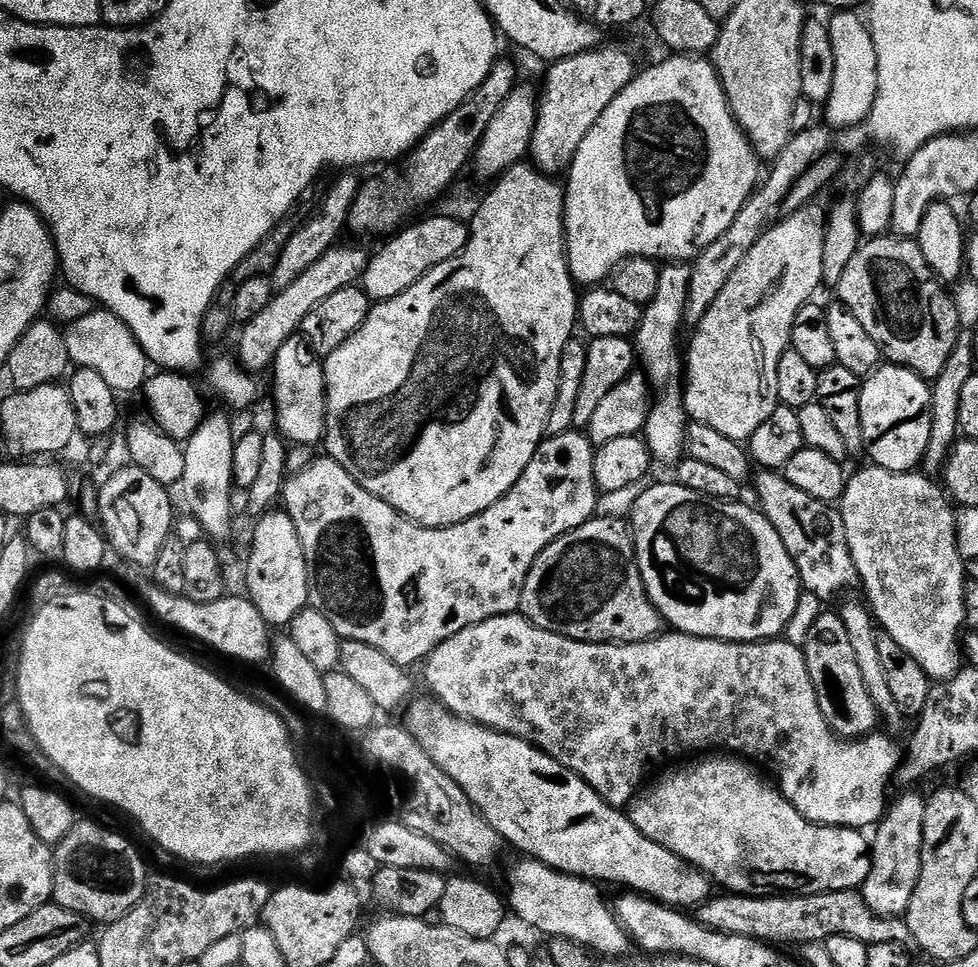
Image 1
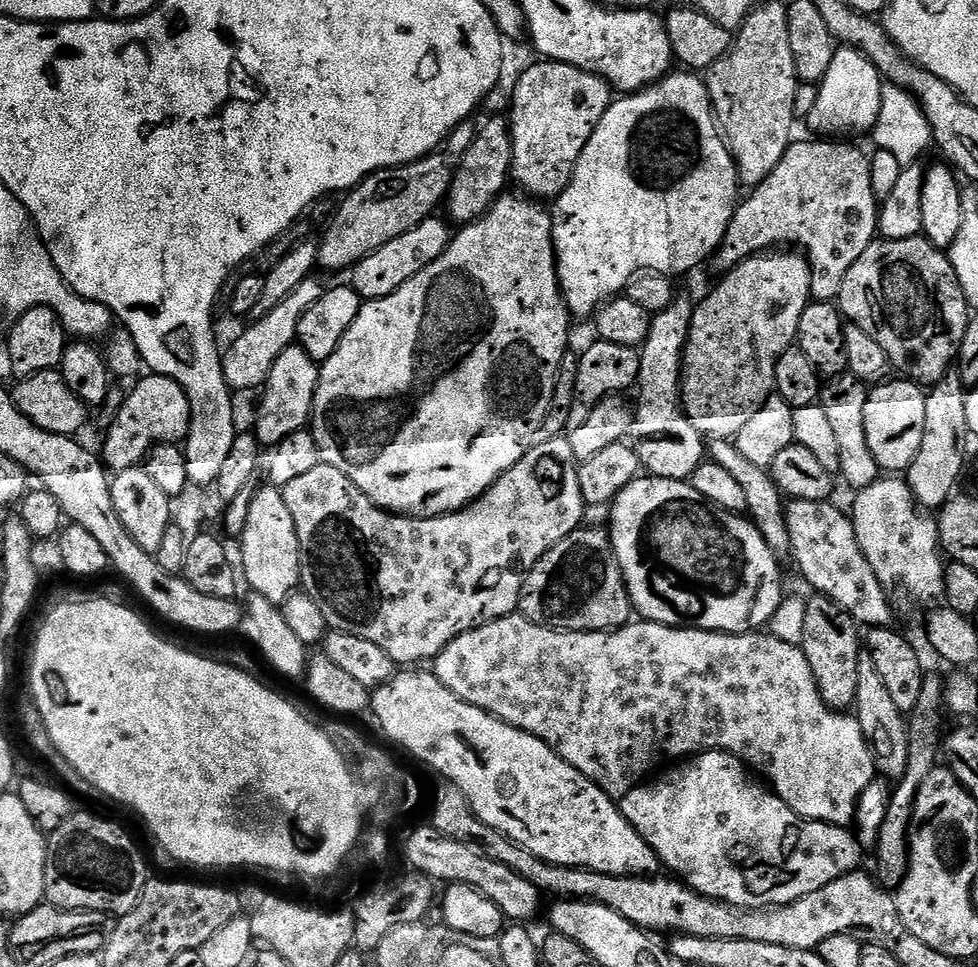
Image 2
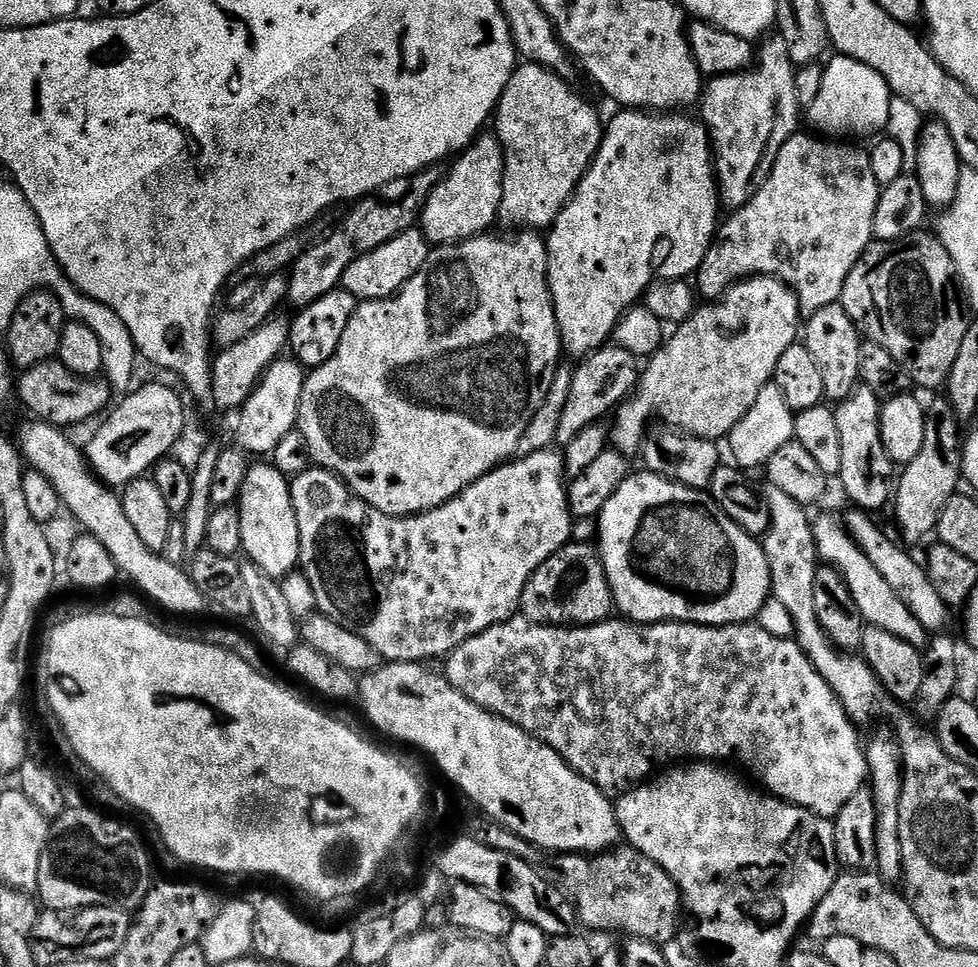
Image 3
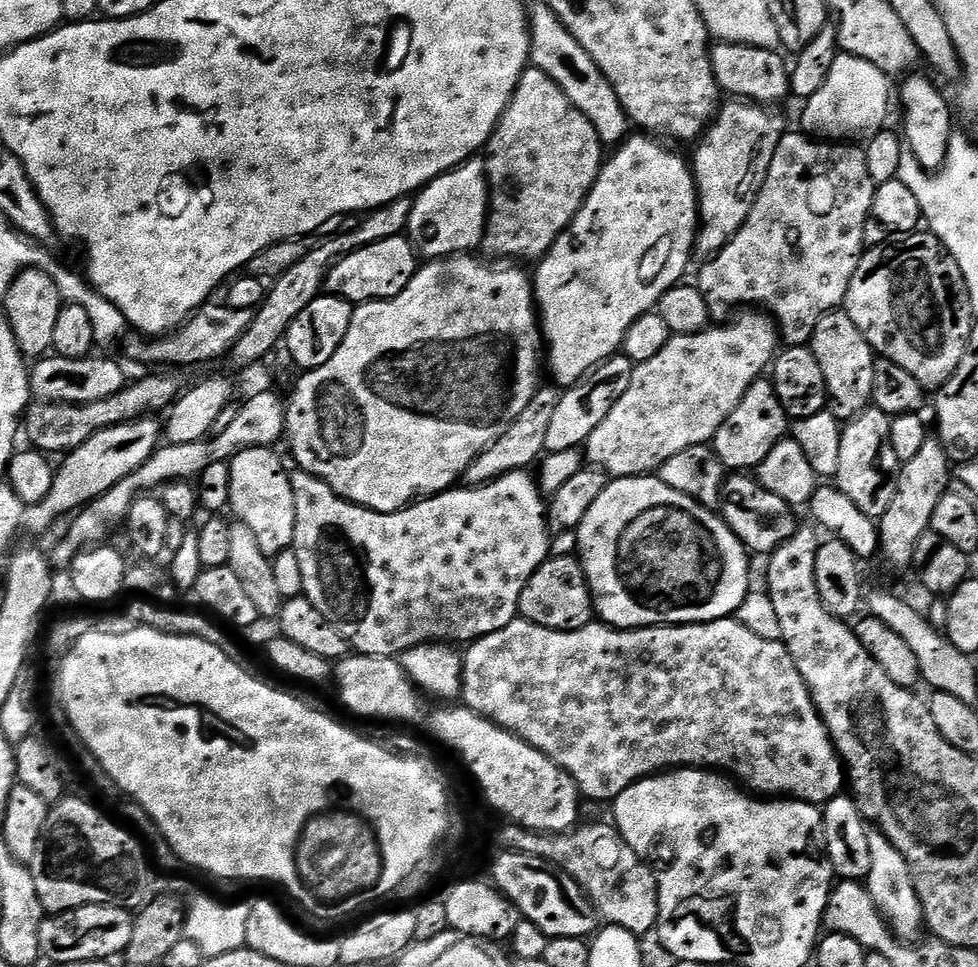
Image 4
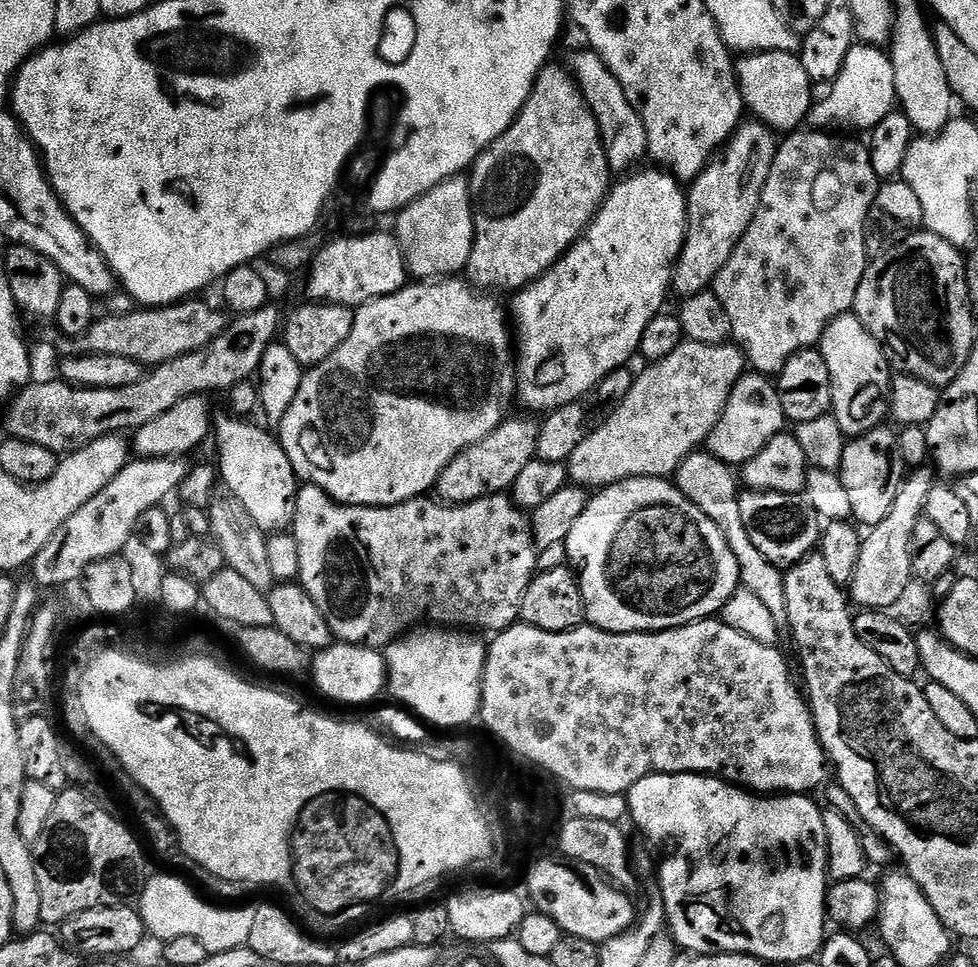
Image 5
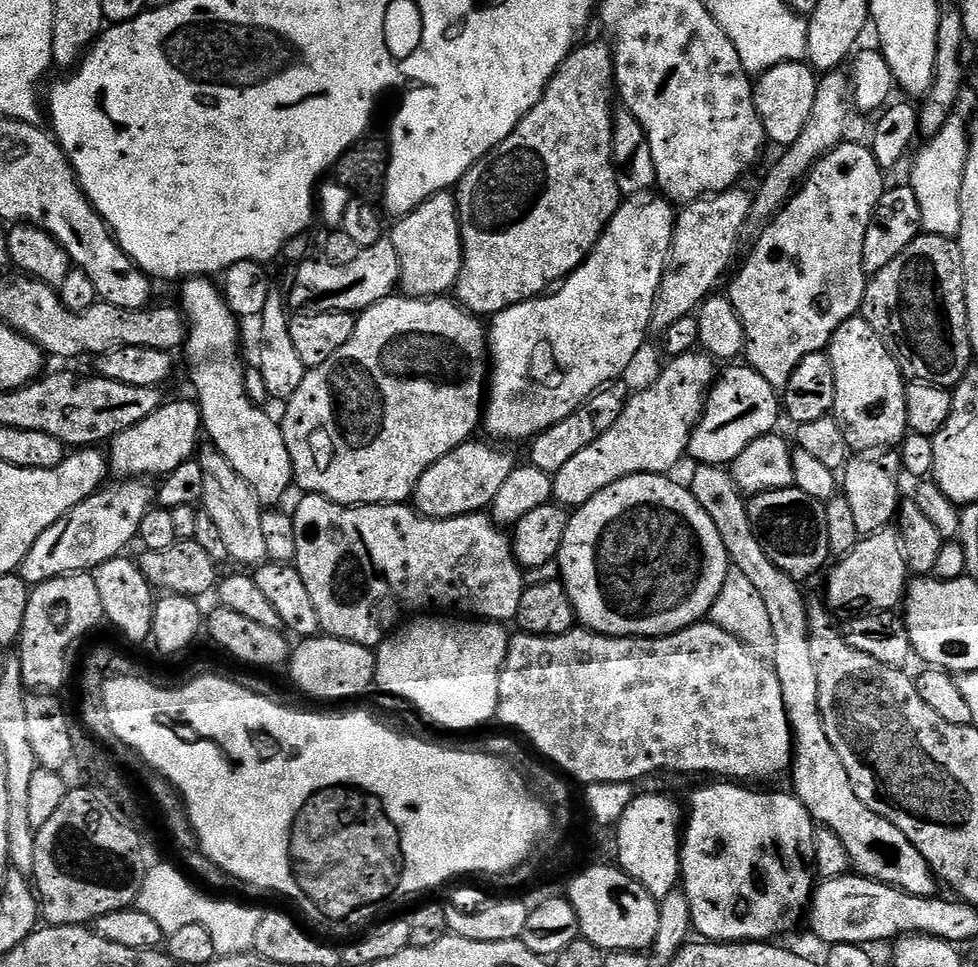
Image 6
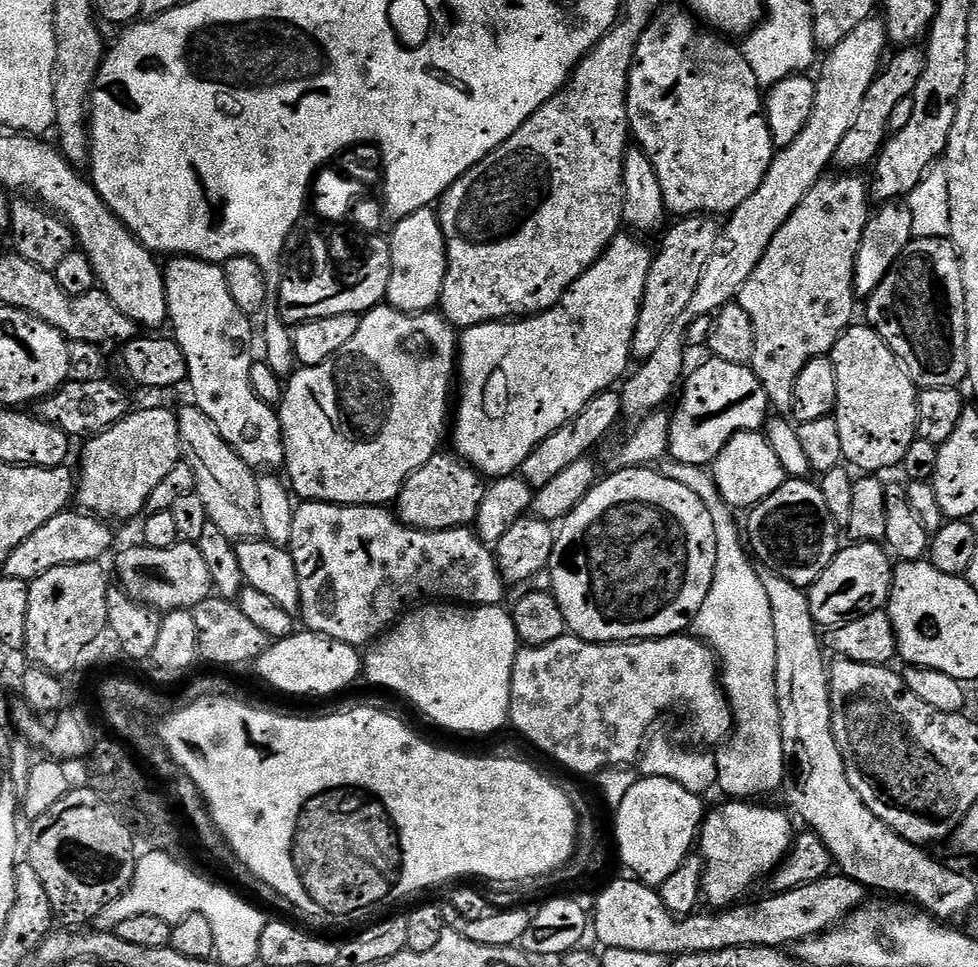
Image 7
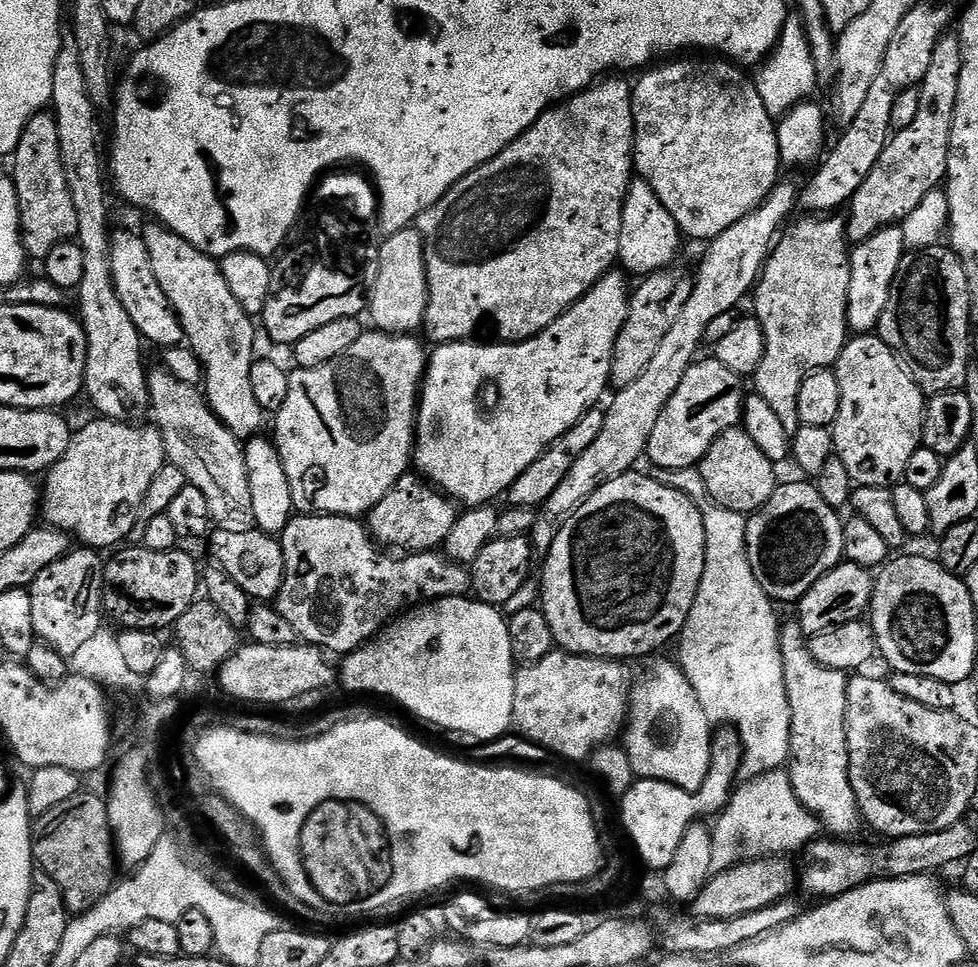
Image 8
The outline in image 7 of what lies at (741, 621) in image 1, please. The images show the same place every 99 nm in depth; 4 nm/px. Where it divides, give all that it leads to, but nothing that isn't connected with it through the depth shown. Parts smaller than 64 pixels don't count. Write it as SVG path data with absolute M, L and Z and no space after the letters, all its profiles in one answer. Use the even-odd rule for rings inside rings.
M652 466L638 468L621 467L620 472L601 479L582 498L582 502L569 516L565 516L559 525L552 557L546 569L546 576L552 579L550 591L555 596L558 606L562 608L562 618L566 618L566 626L571 635L589 640L595 644L627 644L637 640L657 640L674 636L685 631L684 628L693 623L702 610L702 602L706 602L706 594L710 594L710 582L714 582L714 562L716 561L716 539L714 538L714 522L710 522L710 510L694 494L694 490L686 490L682 482L674 482L674 478L666 478Z

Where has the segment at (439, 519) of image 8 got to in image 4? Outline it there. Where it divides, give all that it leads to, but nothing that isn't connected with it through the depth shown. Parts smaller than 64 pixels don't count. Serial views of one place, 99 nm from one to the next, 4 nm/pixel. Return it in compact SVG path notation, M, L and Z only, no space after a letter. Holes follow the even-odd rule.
M540 387L536 392L536 397L530 402L530 406L526 406L526 410L522 410L522 414L510 426L510 430L506 434L502 434L502 438L495 440L486 451L478 454L478 458L466 468L462 480L467 487L482 488L485 484L494 482L511 472L523 472L531 469L545 455L546 434L561 394L559 387L551 387Z

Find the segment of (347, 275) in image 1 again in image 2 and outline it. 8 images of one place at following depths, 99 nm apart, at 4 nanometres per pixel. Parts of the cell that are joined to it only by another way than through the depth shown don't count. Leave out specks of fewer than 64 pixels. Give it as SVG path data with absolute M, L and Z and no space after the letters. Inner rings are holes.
M316 278L304 280L302 286L298 286L298 290L290 294L290 298L286 298L286 302L274 306L274 310L270 310L270 314L266 314L261 320L252 320L249 328L229 346L228 352L226 348L222 356L224 377L233 393L248 392L251 388L260 390L267 385L274 362L278 362L284 351L296 344L296 331L298 322L302 322L302 314L306 314L306 310L310 310L310 306L314 306L314 302L322 298L324 291L325 285L320 285Z

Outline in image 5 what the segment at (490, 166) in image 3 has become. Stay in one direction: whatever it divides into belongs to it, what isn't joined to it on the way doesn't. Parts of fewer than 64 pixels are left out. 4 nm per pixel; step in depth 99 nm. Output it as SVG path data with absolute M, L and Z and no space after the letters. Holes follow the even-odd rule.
M463 175L443 180L434 190L400 209L395 220L394 235L400 243L409 277L432 282L437 278L455 277L467 269L474 246L474 214L472 190Z

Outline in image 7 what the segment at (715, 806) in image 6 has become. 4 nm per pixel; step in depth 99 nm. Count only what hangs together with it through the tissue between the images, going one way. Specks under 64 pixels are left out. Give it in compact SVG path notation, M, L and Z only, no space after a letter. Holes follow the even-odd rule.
M724 802L721 808L707 813L704 823L698 833L698 856L703 860L703 891L705 901L709 900L711 907L716 910L731 908L737 902L743 901L748 887L755 880L771 877L780 867L781 860L788 854L788 849L794 843L794 831L788 821L787 811L779 812L776 808L763 808L760 802Z

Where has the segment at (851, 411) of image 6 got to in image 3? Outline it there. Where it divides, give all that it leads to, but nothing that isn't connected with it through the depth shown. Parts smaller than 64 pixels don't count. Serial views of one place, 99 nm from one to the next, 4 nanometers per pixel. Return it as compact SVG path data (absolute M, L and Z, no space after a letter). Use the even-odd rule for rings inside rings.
M843 304L822 306L822 310L811 313L802 328L802 343L810 350L818 371L822 373L822 390L828 402L845 400L860 384L860 345L862 333L846 314Z

